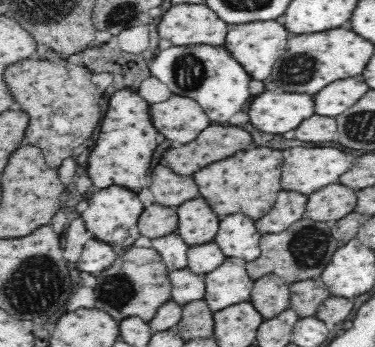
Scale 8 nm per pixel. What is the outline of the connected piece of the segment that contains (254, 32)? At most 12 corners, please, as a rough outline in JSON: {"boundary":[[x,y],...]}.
{"boundary":[[278,22],[230,28],[224,46],[252,78],[270,76],[288,30]]}

